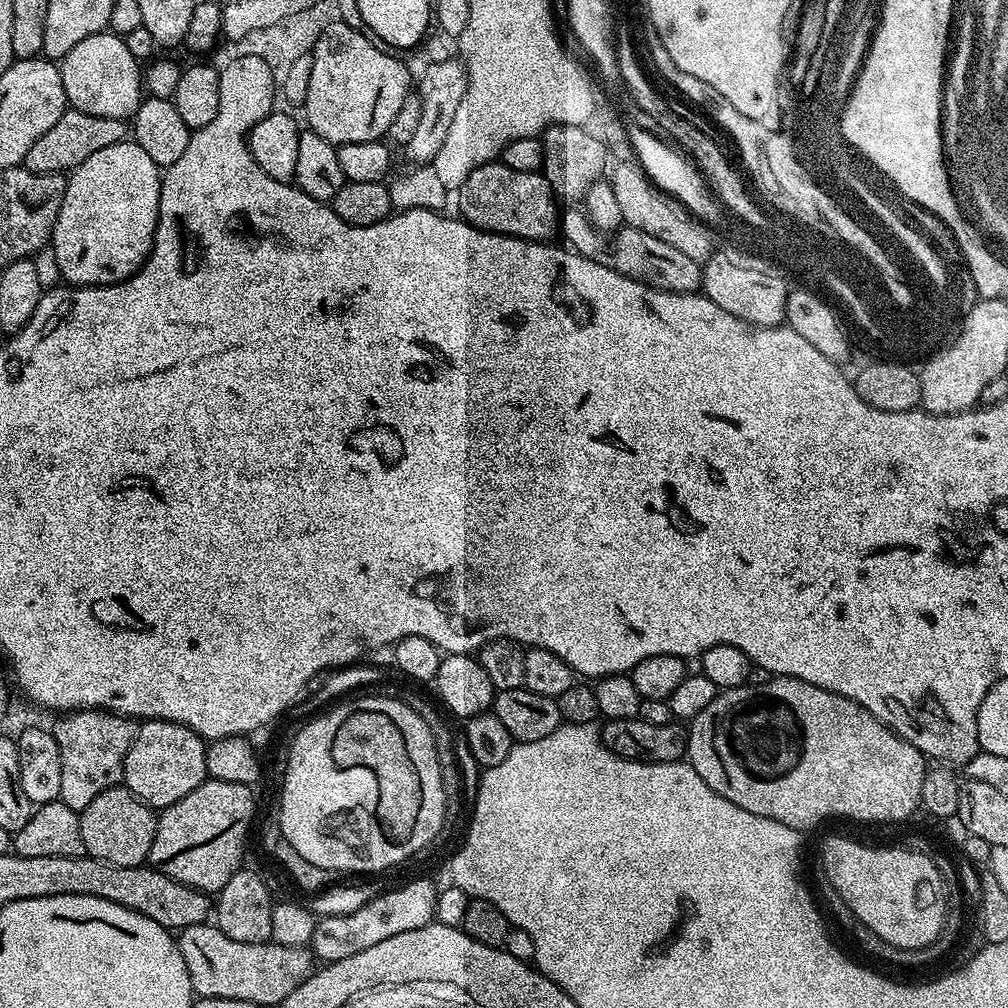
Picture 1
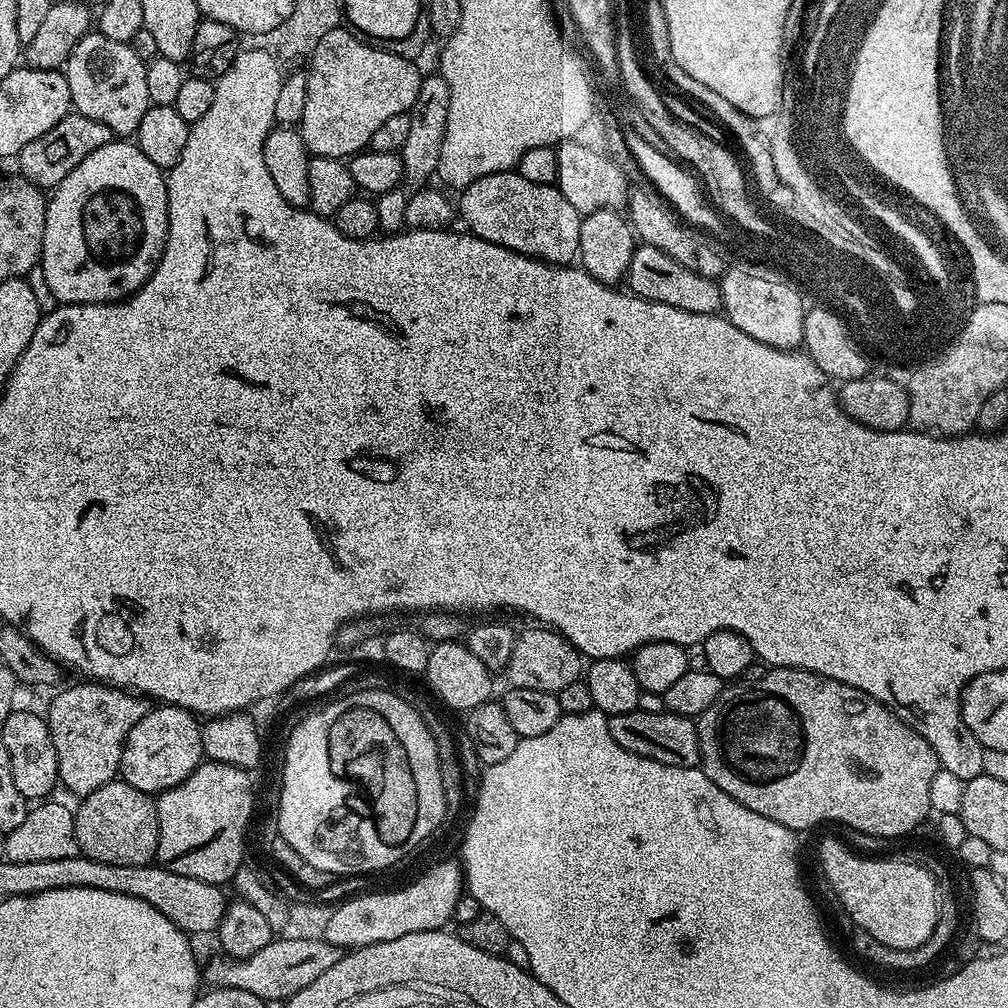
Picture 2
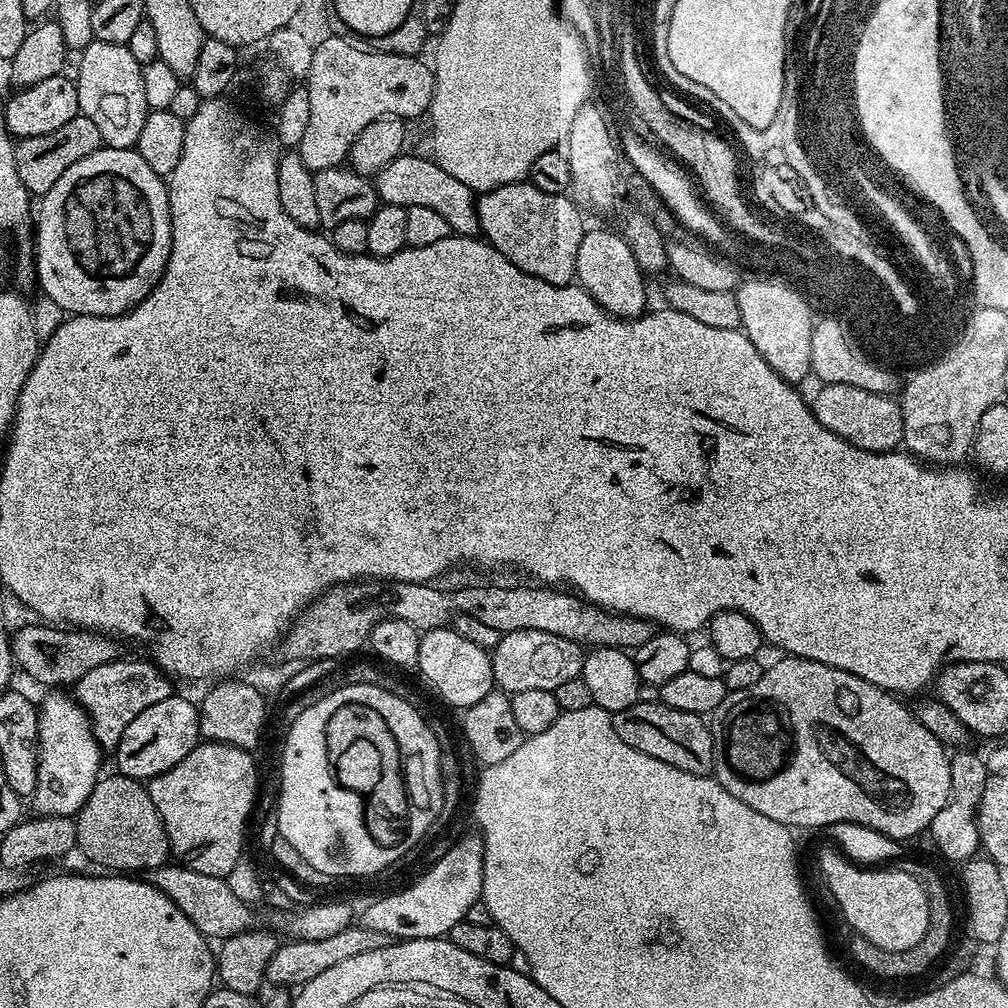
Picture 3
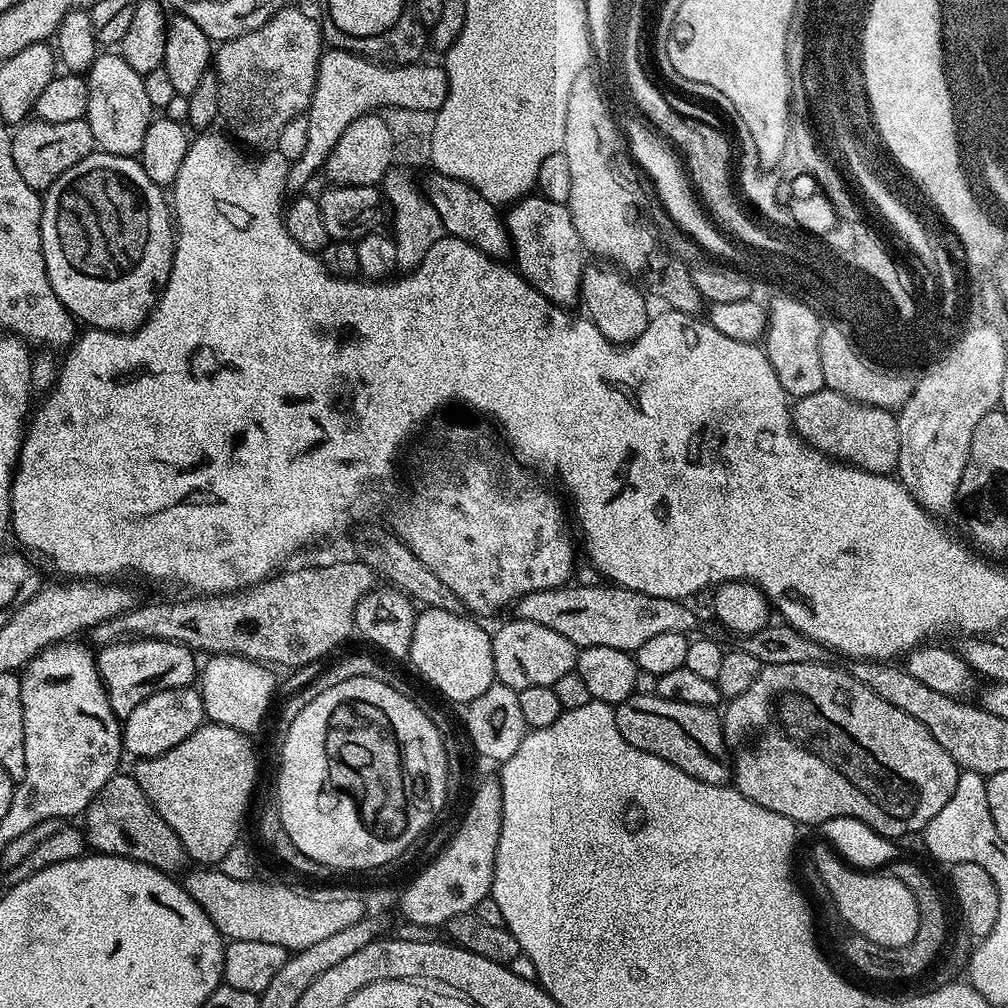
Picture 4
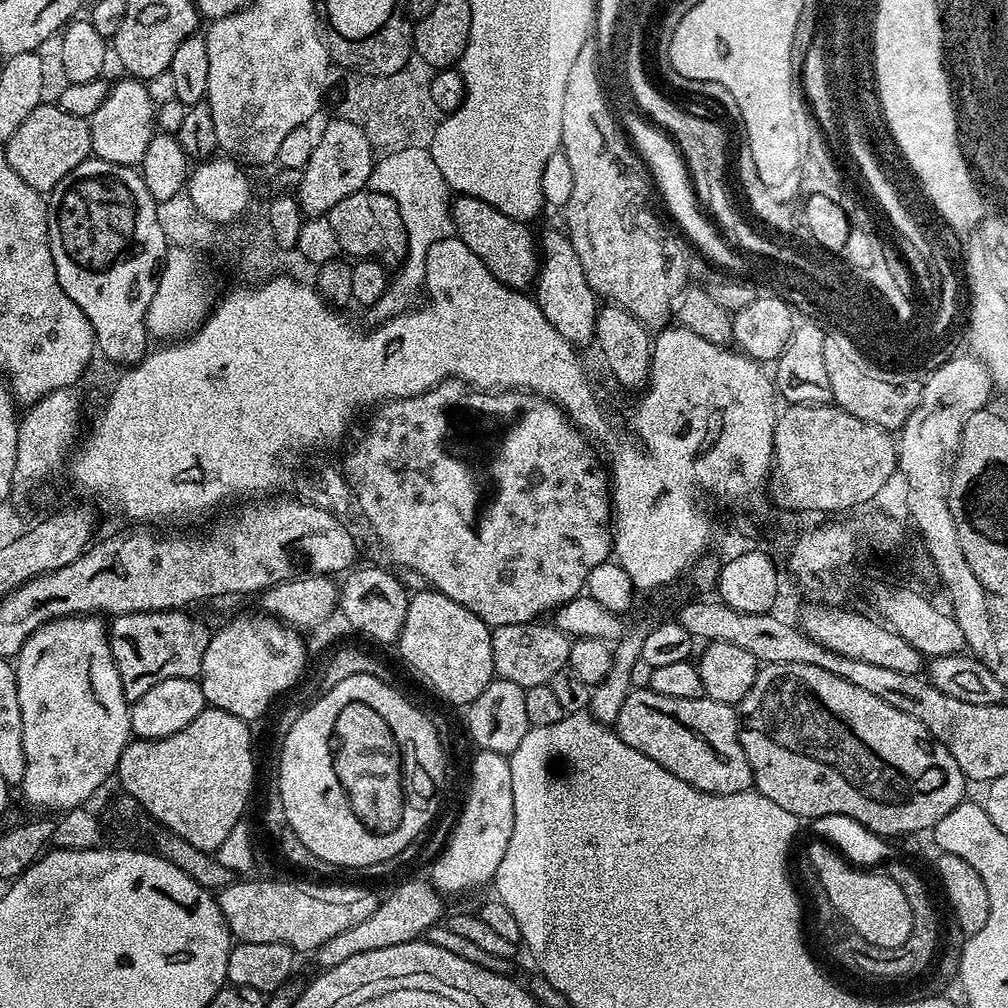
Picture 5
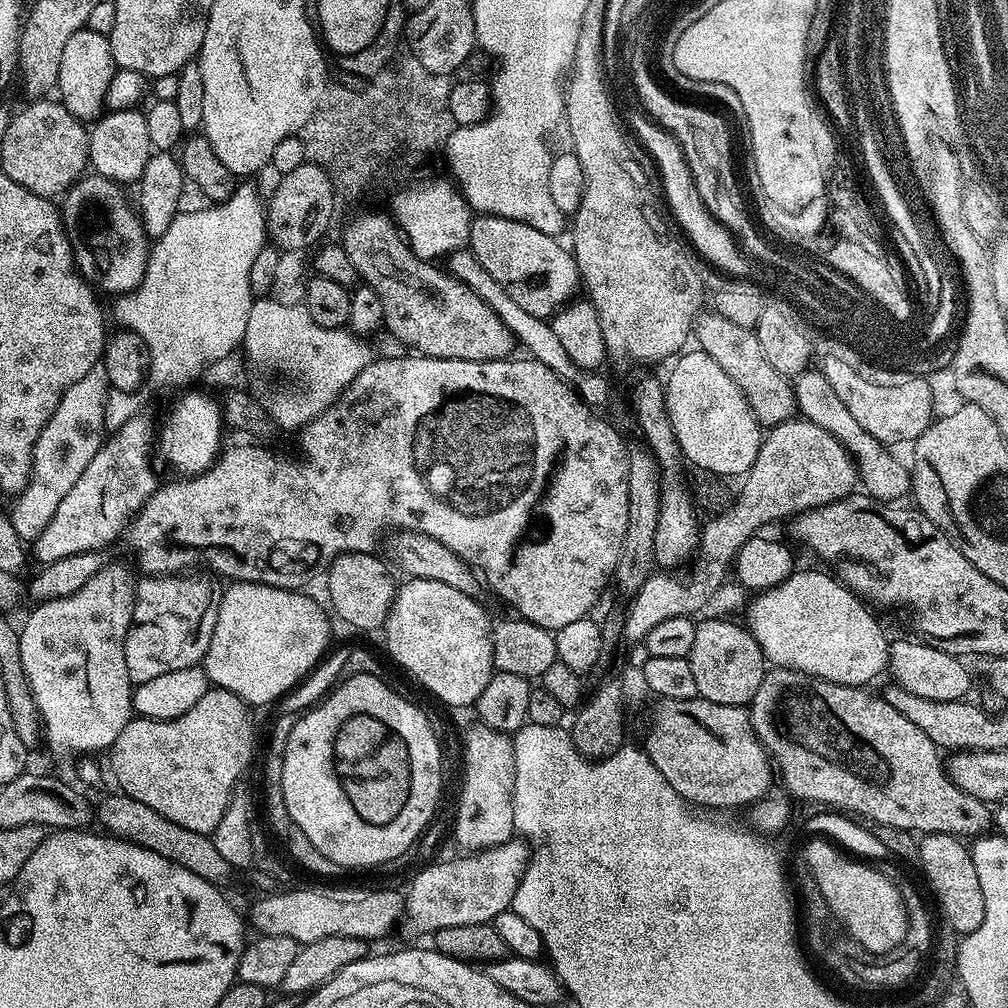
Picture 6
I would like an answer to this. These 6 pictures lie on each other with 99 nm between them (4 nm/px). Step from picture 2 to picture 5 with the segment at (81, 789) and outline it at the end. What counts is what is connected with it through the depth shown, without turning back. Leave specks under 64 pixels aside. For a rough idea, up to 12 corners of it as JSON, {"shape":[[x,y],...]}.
{"shape":[[184,610],[131,612],[108,641],[129,702],[199,677],[210,628]]}

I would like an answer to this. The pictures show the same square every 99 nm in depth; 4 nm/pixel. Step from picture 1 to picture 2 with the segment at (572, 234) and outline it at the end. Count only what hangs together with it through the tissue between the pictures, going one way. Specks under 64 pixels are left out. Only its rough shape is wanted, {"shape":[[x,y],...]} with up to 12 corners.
{"shape":[[640,244],[626,273],[633,296],[715,316],[717,281]]}

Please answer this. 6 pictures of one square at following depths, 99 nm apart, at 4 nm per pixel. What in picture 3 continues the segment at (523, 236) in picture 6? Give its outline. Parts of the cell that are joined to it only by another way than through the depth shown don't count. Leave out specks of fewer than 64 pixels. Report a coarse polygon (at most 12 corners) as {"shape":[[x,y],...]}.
{"shape":[[401,154],[374,177],[385,204],[426,206],[480,236],[477,193],[435,159]]}

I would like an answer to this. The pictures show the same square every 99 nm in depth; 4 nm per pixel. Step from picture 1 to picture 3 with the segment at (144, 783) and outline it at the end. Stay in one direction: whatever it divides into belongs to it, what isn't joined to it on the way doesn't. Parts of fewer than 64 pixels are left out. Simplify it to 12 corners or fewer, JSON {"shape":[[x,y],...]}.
{"shape":[[174,694],[126,726],[115,771],[147,782],[201,743],[195,703]]}

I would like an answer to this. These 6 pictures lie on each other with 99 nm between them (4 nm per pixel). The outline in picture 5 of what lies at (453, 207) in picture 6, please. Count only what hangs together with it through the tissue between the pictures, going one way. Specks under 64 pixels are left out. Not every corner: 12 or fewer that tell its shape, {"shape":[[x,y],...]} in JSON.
{"shape":[[427,148],[385,151],[368,188],[396,203],[404,265],[376,322],[424,292],[430,246],[454,232],[450,189]]}

